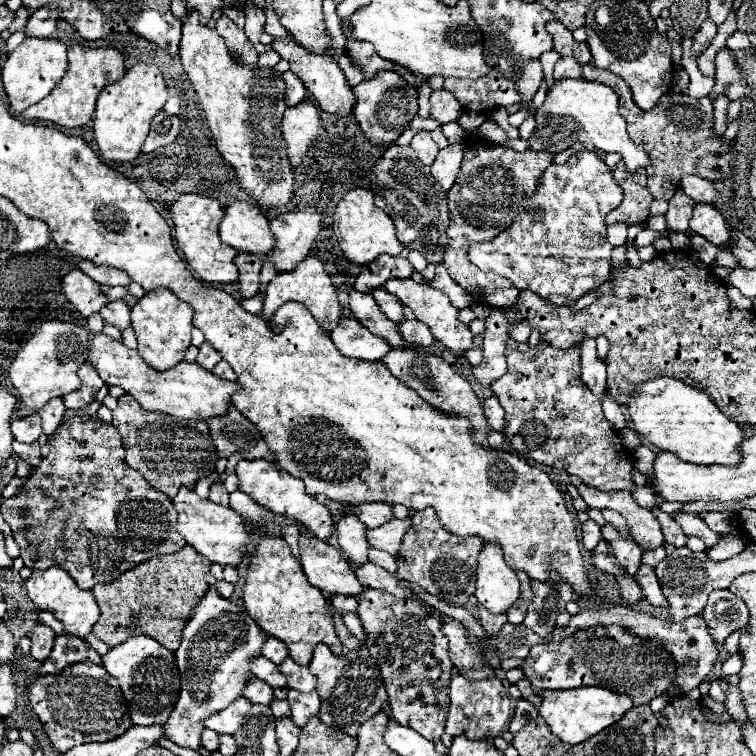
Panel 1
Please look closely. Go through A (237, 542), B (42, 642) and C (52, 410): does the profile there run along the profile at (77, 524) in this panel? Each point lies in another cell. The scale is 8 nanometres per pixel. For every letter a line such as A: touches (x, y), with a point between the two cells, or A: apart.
A: touches (176, 522)
B: apart
C: touches (55, 430)

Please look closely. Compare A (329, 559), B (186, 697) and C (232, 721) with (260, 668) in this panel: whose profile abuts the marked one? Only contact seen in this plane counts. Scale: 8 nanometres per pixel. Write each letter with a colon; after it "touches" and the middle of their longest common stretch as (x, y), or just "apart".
A: apart
B: touches (253, 662)
C: apart

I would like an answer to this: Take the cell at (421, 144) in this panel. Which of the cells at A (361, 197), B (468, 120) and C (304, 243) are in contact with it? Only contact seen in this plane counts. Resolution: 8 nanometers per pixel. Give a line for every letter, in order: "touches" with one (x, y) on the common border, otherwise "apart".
A: apart
B: apart
C: apart

